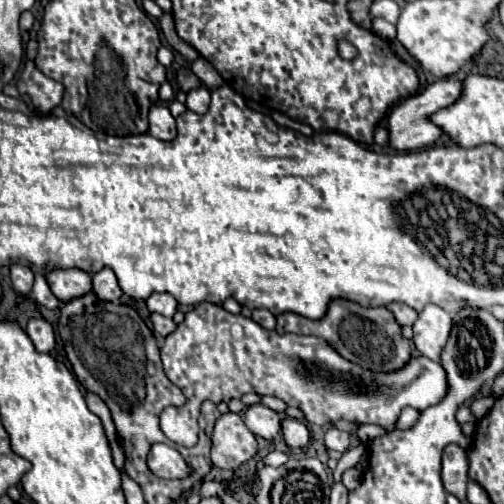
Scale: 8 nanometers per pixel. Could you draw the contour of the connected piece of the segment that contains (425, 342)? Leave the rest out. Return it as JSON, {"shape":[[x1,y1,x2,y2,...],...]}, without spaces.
{"shape":[[427,304,425,310,419,312,417,322,413,324,415,332,413,342,423,356,439,362,441,352,449,340,451,328,453,328,451,314,437,304]]}

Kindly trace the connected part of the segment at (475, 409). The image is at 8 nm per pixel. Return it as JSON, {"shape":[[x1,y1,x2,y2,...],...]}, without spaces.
{"shape":[[487,396,487,398,475,398,473,402,471,402,471,412,475,414,475,416,485,416,491,408,493,408,493,398,491,396]]}

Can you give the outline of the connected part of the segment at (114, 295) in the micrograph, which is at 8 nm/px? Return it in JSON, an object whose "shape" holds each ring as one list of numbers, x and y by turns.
{"shape":[[103,268,101,272,93,274,93,294,99,300,107,300,107,302,117,302,121,298,121,288,117,284,117,278,113,274,113,270]]}

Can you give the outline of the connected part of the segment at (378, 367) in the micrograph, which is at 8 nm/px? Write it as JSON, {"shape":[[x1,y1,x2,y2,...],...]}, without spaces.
{"shape":[[333,300,329,312,321,320,309,320,301,318,299,314,285,312,277,316,277,328,279,334,285,332,301,332,323,338,331,348,335,348,345,360,373,370,373,372,395,372,401,370,409,358,411,358,411,344,403,338,401,326,395,322,391,310,385,306,381,308,363,308,349,300]]}

